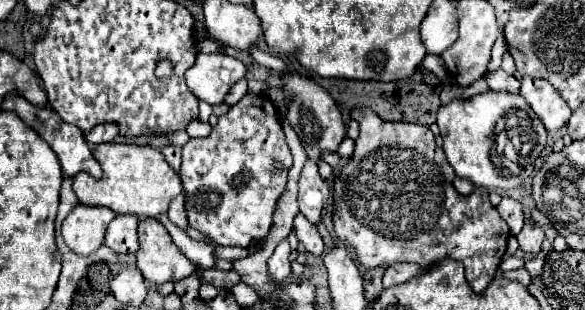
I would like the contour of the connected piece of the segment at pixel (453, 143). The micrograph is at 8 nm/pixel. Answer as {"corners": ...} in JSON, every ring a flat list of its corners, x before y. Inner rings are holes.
{"corners":[[486,91,486,93,478,93,470,99,454,99,446,105,442,105,438,109,438,121,446,121,446,133,444,137,444,153,448,163,454,167,458,177,466,177,470,179,474,185,480,187,494,187,494,189,510,189,510,187,518,187,522,183,522,177,514,177,514,181,506,179,498,167,490,161,490,147,492,147,492,135,494,135,494,125,500,119,500,115,504,115,508,109,517,109,527,112,532,119,532,127,536,134,538,145,538,153,536,160,545,148,547,143,548,132,530,106,524,101,522,95,514,95,514,93,504,93,504,91],[502,103,510,103,508,107]]}

